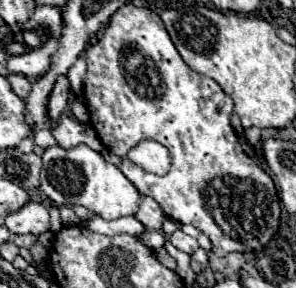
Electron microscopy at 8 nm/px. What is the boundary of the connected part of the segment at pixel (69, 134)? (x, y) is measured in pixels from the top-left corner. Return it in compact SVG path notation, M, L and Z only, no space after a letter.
M62 116L58 120L58 126L52 130L52 134L58 140L58 144L66 150L72 146L78 146L78 144L86 144L96 152L104 150L104 144L100 142L98 134L92 128L84 128L78 120L68 118L68 116Z

